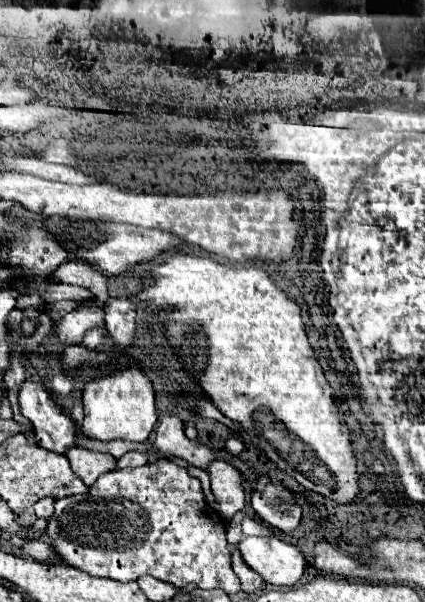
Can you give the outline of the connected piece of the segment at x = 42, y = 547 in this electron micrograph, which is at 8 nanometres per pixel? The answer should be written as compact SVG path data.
M31 541L31 543L23 545L23 551L27 555L31 555L35 561L41 561L41 563L61 563L61 557L57 555L57 551L53 549L51 543Z

